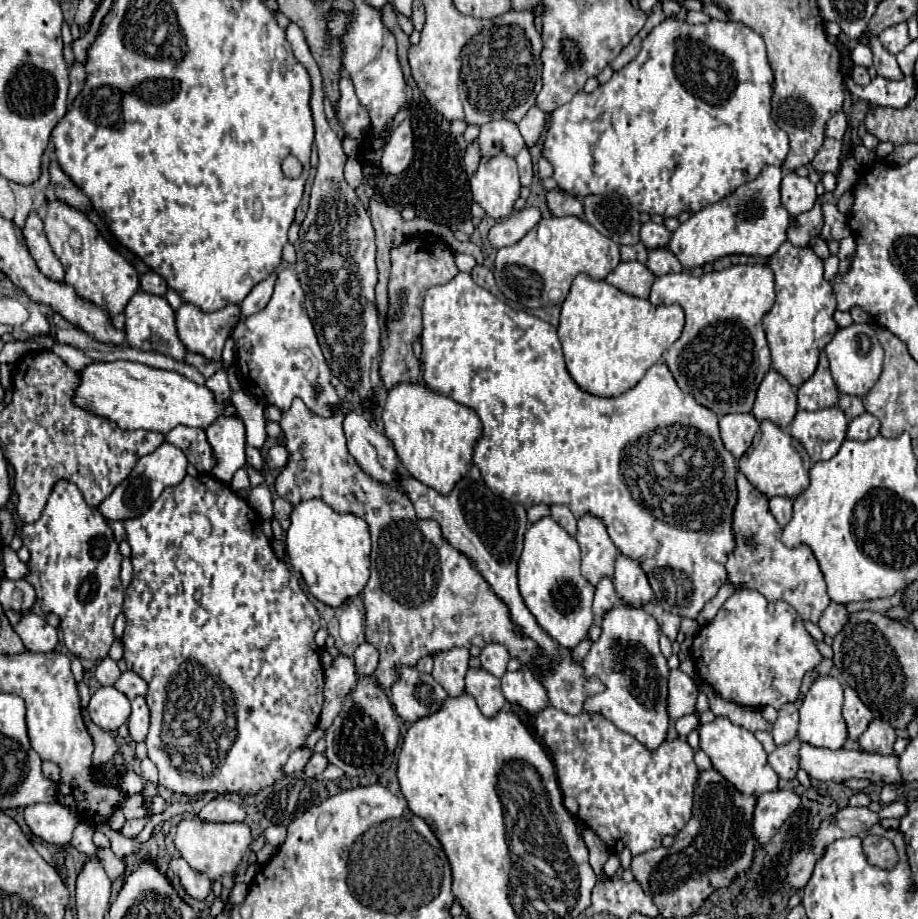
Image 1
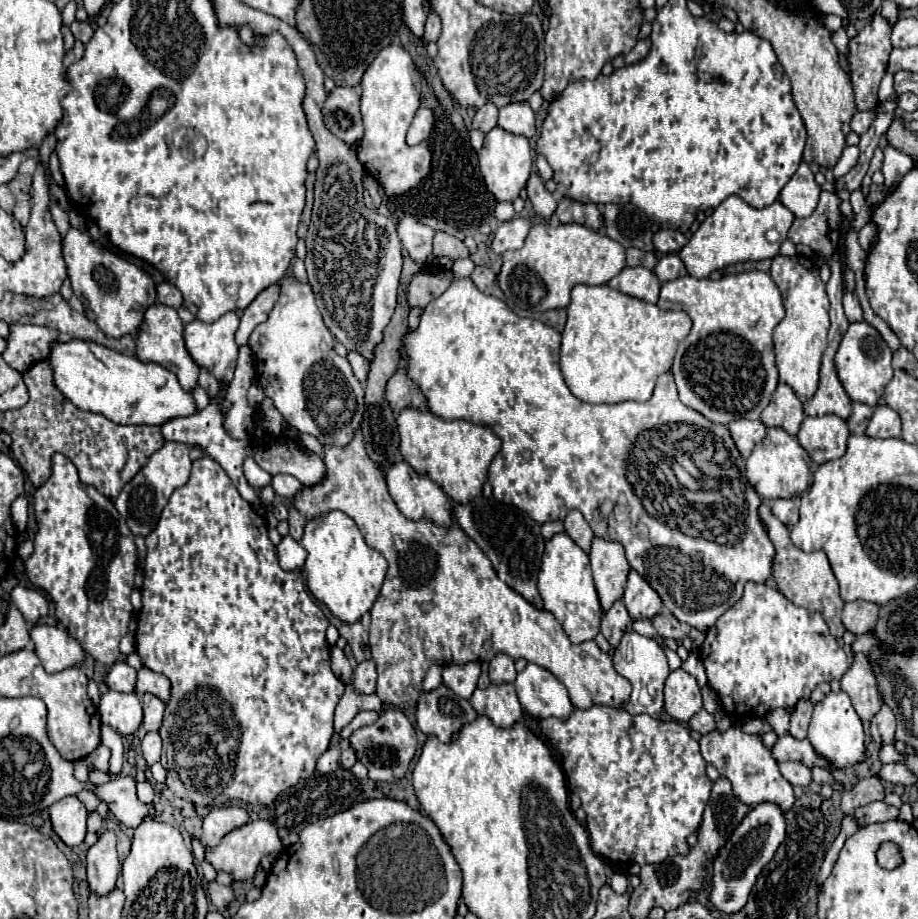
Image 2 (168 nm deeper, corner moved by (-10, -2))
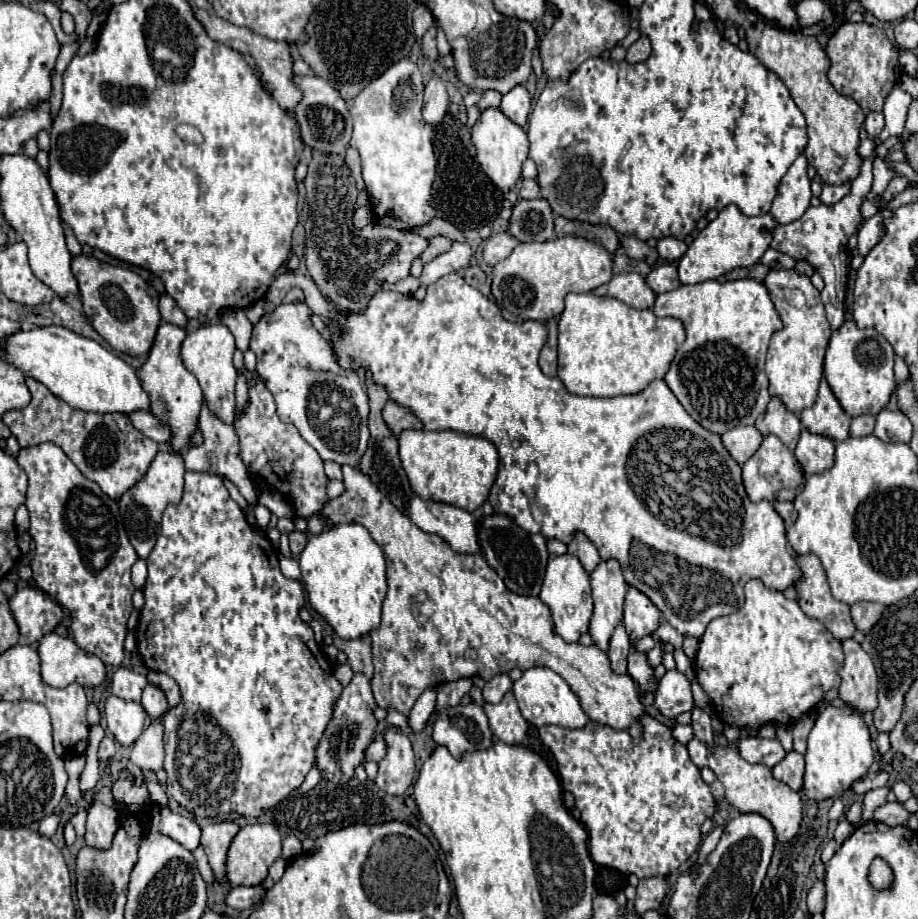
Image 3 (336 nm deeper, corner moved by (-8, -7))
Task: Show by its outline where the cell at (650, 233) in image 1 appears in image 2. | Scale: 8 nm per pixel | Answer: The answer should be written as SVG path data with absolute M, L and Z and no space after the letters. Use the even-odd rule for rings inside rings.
M661 229L653 235L653 243L659 253L679 253L687 243L687 237L675 229Z

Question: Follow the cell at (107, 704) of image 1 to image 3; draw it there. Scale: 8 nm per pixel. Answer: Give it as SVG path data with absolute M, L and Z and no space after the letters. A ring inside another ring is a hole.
M117 696L105 700L107 728L113 732L121 746L131 746L143 732L145 710L139 702L127 702Z

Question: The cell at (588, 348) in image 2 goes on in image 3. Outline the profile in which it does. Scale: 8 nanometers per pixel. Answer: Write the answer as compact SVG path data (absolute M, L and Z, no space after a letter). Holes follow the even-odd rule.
M567 294L565 310L559 318L559 380L575 396L613 398L641 394L653 380L663 378L675 358L677 346L685 340L683 322L677 318L657 318L651 310L637 310L611 296Z

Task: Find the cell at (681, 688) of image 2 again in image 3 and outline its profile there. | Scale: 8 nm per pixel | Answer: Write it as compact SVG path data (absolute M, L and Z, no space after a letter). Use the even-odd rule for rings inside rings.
M669 670L655 690L655 706L665 718L677 718L683 712L693 710L691 684L679 670Z

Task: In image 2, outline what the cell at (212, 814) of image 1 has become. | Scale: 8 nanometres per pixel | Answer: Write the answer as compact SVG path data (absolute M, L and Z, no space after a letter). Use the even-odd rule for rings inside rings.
M231 805L231 807L217 807L211 809L209 815L203 821L203 835L201 841L207 847L215 847L229 831L235 827L241 827L249 821L249 813L243 807Z

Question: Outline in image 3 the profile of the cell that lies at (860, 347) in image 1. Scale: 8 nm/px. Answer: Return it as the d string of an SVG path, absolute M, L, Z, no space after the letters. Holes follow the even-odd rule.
M847 320L839 330L831 334L827 352L825 352L825 378L829 386L833 386L833 394L837 394L837 400L841 406L845 406L845 412L855 418L861 414L879 414L895 388L895 376L893 376L893 348L891 344L877 334L873 328L857 328L853 320Z

